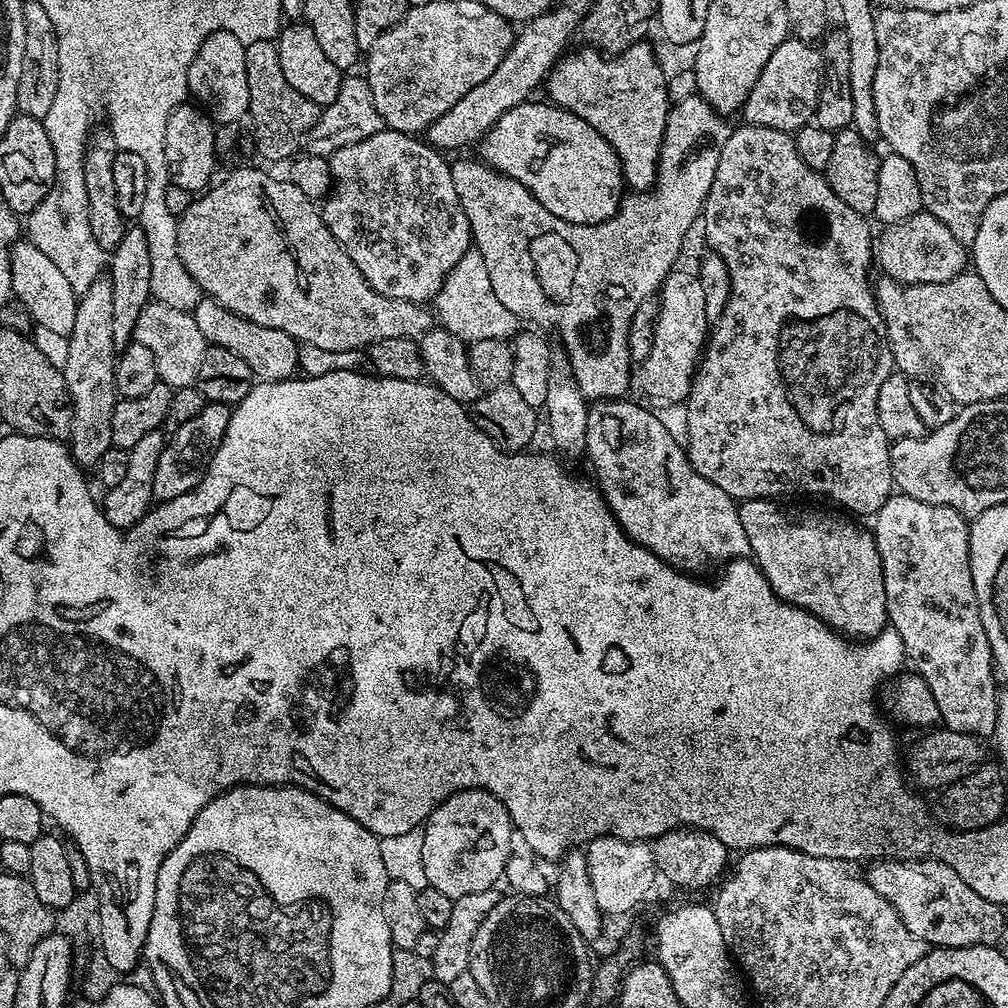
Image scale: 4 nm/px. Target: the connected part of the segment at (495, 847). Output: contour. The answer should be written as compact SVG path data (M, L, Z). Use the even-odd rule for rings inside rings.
M462 788L449 794L438 807L432 809L422 825L422 831L422 866L426 866L429 889L457 900L462 898L462 894L475 894L477 890L486 890L501 883L504 867L513 851L514 829L506 806L493 792L481 788Z

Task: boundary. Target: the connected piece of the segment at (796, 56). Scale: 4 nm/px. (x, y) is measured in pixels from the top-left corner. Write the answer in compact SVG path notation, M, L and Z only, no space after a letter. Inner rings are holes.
M785 46L779 48L764 67L755 92L746 106L747 119L754 124L795 134L809 127L820 107L820 90L826 75L826 61L816 46Z

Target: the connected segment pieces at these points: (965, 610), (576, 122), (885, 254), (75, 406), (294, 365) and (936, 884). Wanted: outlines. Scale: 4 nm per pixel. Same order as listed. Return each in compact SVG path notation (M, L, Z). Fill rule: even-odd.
M893 494L880 507L879 512L874 517L874 535L876 537L876 549L880 554L880 561L884 570L884 589L886 590L886 610L888 611L888 624L902 638L905 657L913 664L915 675L921 676L930 686L930 694L934 694L934 702L938 702L940 720L943 727L964 732L968 737L988 738L994 730L994 718L998 715L998 702L996 694L998 691L998 673L994 667L992 658L992 647L986 638L986 630L982 626L982 618L978 610L976 601L976 591L974 590L974 578L972 577L972 567L970 566L970 538L968 537L969 521L965 513L947 508L941 504L927 504L918 502L914 498L903 494Z
M548 102L532 103L510 109L489 128L482 144L488 167L522 182L550 214L571 224L601 224L615 216L622 207L626 179L612 144L573 112Z
M921 214L916 217L915 220L908 220L905 224L894 224L887 229L888 232L884 236L884 241L879 241L878 244L878 264L881 264L884 269L882 269L883 275L890 277L891 280L898 280L901 284L946 284L951 280L955 279L956 276L961 276L969 267L970 256L966 251L965 245L962 245L958 242L958 238L954 238L954 234L950 234L950 230L946 230L946 226L942 222L938 222L927 214Z
M97 275L96 281L79 297L76 306L75 330L68 339L69 353L62 369L72 399L70 451L81 469L92 470L100 463L102 454L112 447L110 418L114 418L116 395L116 361L118 349L114 342L114 294L107 275Z
M211 298L201 299L201 304L194 308L198 322L198 330L202 330L209 345L230 350L230 354L238 354L246 366L250 366L253 377L257 381L272 384L275 380L291 380L300 368L301 345L290 334L282 330L274 330L266 326L258 326L258 322L250 322L222 306Z
M888 858L883 862L876 862L869 872L866 872L866 878L882 898L889 900L900 912L902 922L925 945L938 948L964 948L966 945L990 944L999 945L1000 935L1004 932L1004 912L999 908L1001 906L995 899L982 898L976 894L966 882L956 872L949 871L948 881L944 884L944 872L946 868L941 861L935 858L920 858L914 861L910 858Z

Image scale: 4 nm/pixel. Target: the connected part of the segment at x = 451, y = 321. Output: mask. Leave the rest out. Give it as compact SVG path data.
M475 250L468 251L462 262L454 266L454 270L446 278L436 306L440 310L442 327L465 342L508 340L518 328L517 317L512 316L510 310L502 306L502 302L498 302L490 286L490 274L487 273L486 262L482 254Z

